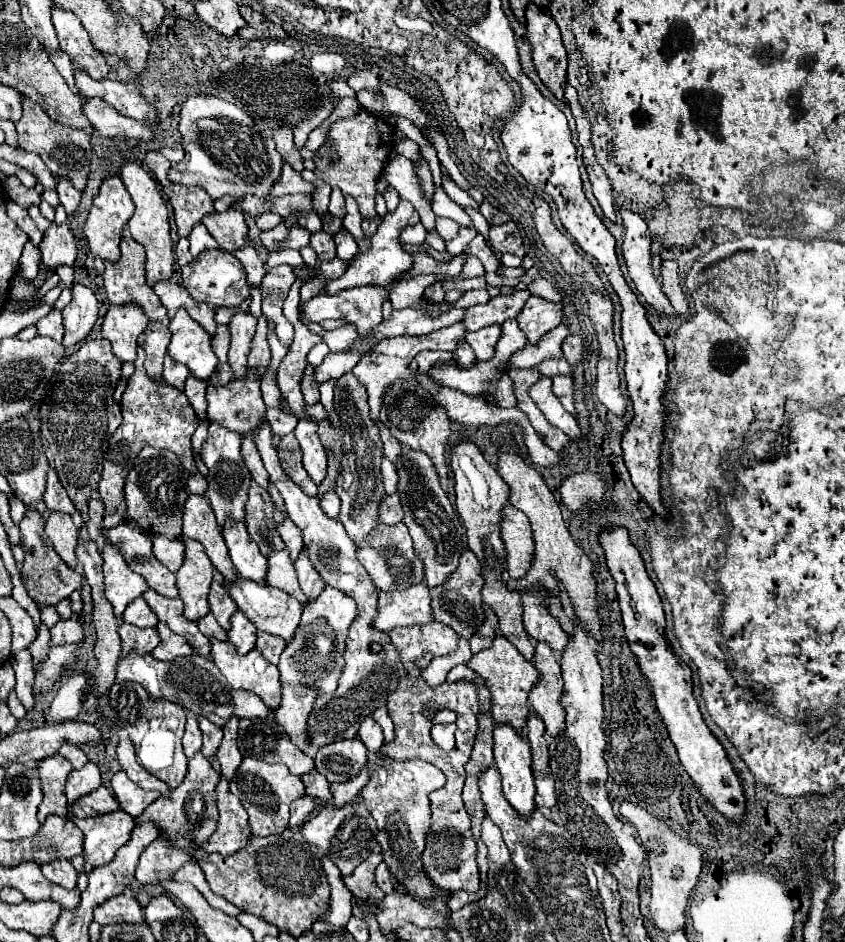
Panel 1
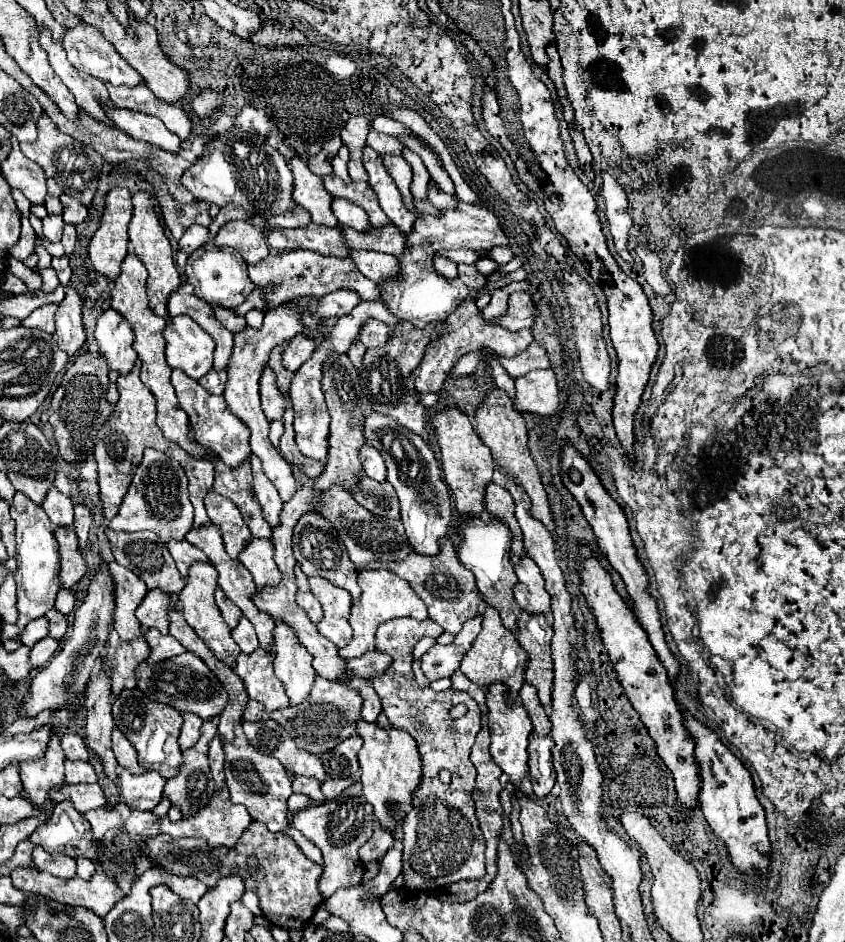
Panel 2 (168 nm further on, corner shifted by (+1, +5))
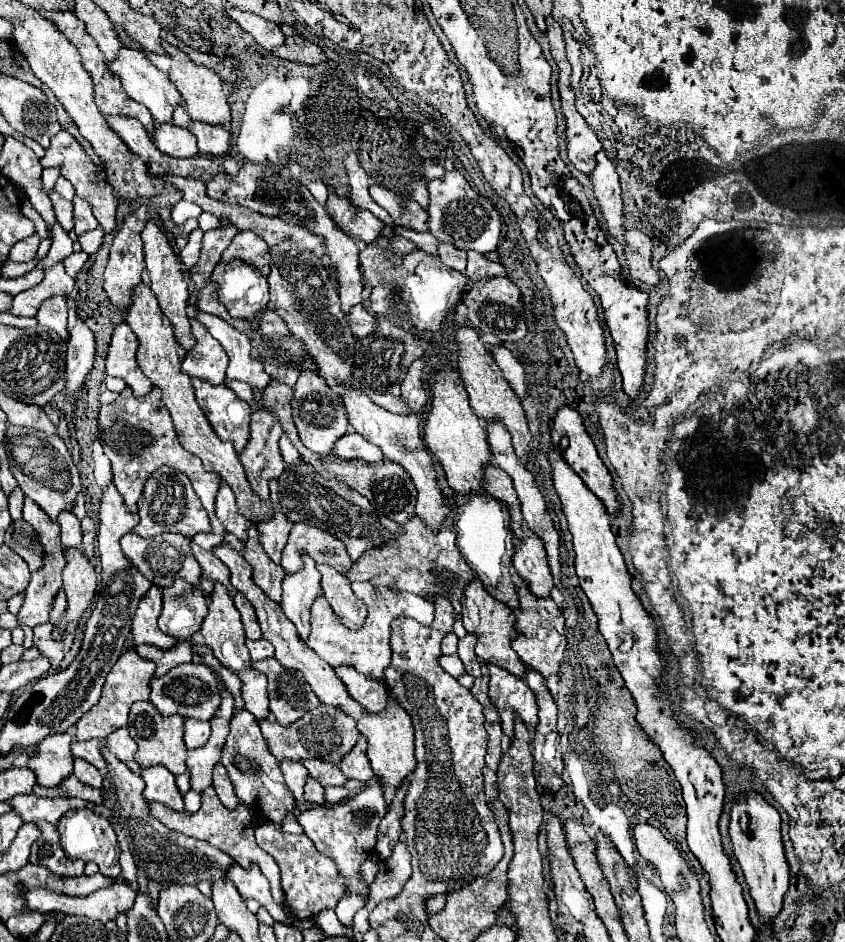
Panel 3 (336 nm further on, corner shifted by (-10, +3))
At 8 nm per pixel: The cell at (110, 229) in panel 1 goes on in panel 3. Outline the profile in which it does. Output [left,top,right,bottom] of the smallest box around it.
[104,205,146,309]

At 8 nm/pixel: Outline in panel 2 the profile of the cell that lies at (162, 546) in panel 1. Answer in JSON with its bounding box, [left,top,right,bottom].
[167,539,207,577]

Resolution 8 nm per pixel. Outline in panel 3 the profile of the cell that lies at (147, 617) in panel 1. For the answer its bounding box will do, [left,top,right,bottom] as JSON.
[158,579,208,639]

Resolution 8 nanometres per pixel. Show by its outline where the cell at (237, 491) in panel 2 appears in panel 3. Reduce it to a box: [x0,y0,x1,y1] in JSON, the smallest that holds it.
[240,409,284,499]

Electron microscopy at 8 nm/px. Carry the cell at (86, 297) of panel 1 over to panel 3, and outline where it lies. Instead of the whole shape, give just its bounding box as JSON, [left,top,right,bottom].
[66,317,96,393]

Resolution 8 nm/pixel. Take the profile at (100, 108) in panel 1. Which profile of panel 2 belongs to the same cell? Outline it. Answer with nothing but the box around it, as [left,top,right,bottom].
[105,109,181,153]

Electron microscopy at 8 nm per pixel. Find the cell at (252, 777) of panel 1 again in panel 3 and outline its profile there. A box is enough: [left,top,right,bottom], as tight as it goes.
[220,711,294,825]

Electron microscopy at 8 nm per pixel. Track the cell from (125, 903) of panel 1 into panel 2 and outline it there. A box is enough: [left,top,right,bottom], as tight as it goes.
[11,869,125,917]

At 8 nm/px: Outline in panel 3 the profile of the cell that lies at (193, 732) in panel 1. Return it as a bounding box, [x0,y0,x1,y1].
[184,719,210,749]

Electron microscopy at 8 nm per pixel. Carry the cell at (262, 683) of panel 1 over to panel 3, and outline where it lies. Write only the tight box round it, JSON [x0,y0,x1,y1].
[252,657,320,725]

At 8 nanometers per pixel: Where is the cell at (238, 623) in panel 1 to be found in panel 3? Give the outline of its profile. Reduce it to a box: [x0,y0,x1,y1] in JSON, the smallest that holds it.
[246,639,274,661]

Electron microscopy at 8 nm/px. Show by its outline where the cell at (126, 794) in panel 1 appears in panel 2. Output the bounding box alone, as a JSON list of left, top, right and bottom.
[119,771,165,811]

